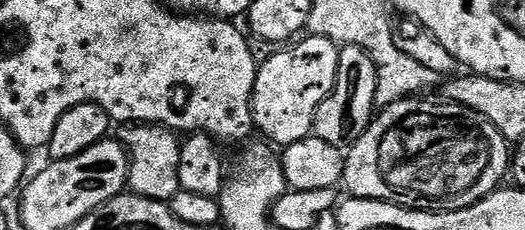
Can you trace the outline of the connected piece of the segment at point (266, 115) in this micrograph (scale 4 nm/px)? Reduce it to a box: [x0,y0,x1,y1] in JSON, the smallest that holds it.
[252,36,341,148]

